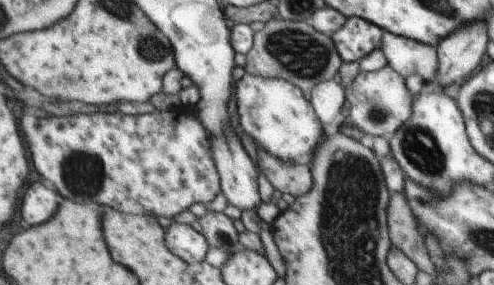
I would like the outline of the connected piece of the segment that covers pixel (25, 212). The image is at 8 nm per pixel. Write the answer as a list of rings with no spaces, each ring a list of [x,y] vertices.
[[[32,182],[20,204],[20,216],[30,226],[46,222],[58,208],[58,196],[42,182]]]

